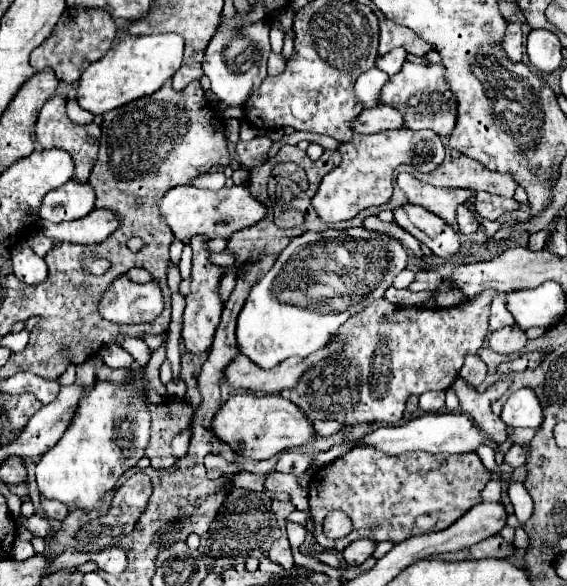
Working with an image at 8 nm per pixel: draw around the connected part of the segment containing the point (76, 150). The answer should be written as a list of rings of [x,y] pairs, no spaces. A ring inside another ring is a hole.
[[[54,95],[50,97],[40,115],[38,115],[38,121],[36,121],[36,141],[44,147],[44,149],[52,149],[52,147],[58,147],[58,149],[64,149],[72,155],[72,159],[76,161],[76,173],[74,173],[74,179],[76,181],[88,181],[90,177],[90,171],[92,171],[92,165],[94,165],[94,159],[98,157],[98,143],[100,143],[100,127],[90,123],[86,127],[82,125],[76,125],[68,119],[66,115],[66,99],[60,97],[60,95]]]

